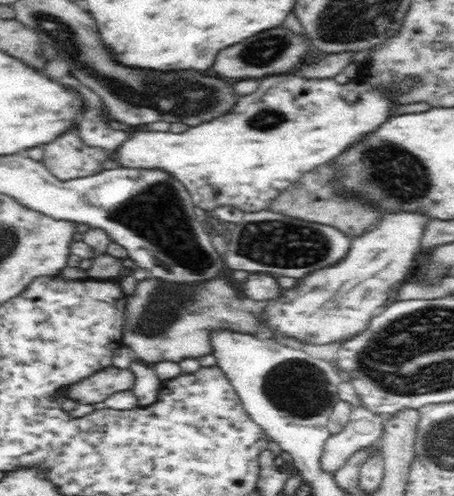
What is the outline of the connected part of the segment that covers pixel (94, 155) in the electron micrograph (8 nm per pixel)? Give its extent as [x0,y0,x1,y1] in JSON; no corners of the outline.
[41,128,110,182]

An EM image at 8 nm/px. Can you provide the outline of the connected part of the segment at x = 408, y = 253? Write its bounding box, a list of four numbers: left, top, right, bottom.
[263,210,434,344]

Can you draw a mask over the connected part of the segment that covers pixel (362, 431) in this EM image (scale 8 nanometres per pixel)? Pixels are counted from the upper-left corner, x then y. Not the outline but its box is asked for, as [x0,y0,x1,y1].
[320,407,385,474]

